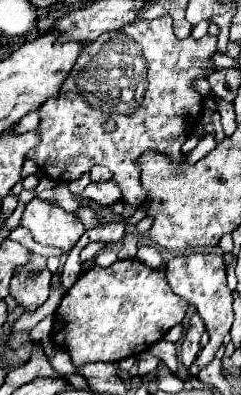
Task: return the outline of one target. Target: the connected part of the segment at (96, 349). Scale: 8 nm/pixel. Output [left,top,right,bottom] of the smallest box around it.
[51,260,189,366]

